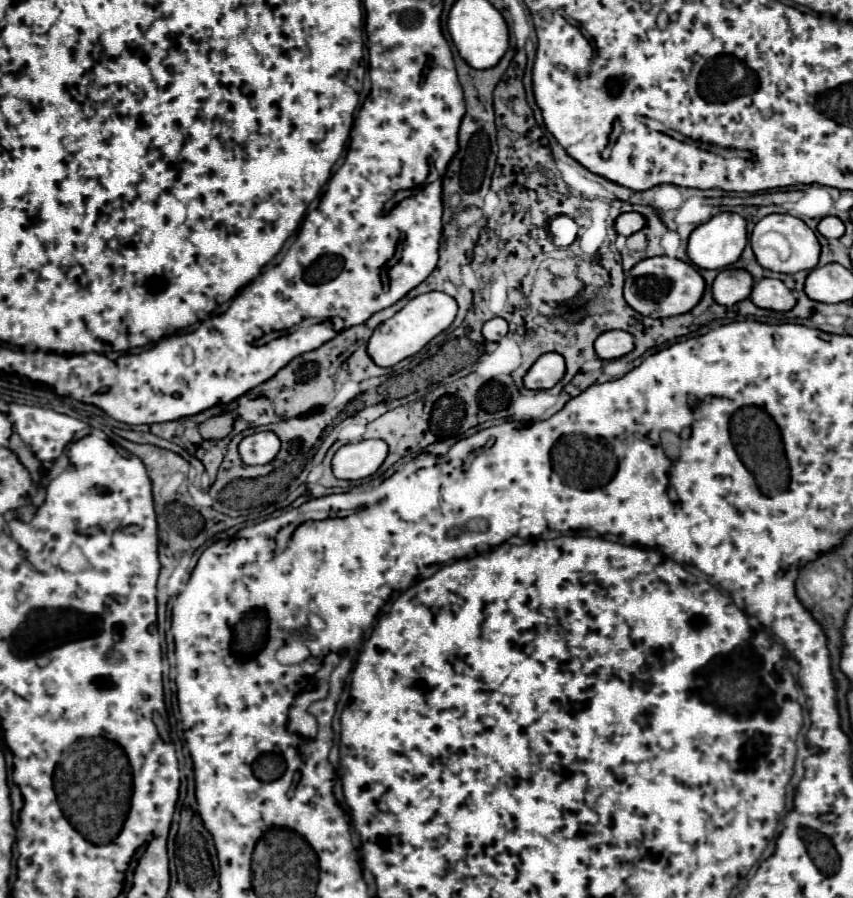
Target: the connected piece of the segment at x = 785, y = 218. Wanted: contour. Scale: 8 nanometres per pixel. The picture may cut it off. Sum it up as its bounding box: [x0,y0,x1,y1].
[751,215,821,273]

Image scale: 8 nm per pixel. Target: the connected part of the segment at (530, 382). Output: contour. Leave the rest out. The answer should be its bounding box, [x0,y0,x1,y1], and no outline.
[523,353,565,391]

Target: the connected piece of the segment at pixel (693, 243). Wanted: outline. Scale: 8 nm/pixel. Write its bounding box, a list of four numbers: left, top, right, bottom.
[687,213,747,269]

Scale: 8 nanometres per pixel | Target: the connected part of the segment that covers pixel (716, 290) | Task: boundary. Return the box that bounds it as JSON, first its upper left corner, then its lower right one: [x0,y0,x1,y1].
[711,269,753,305]

